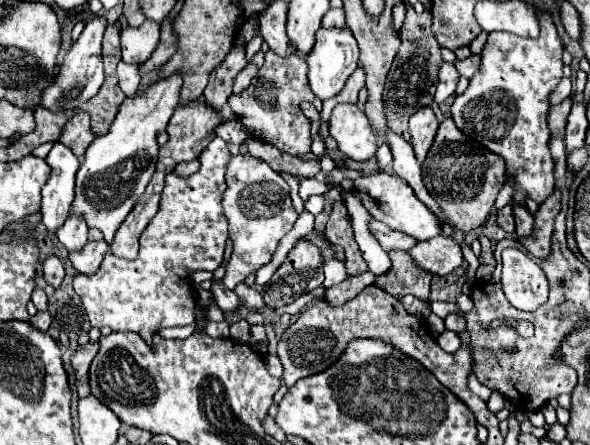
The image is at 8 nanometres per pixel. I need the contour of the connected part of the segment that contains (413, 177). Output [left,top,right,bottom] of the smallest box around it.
[386,132,442,218]

